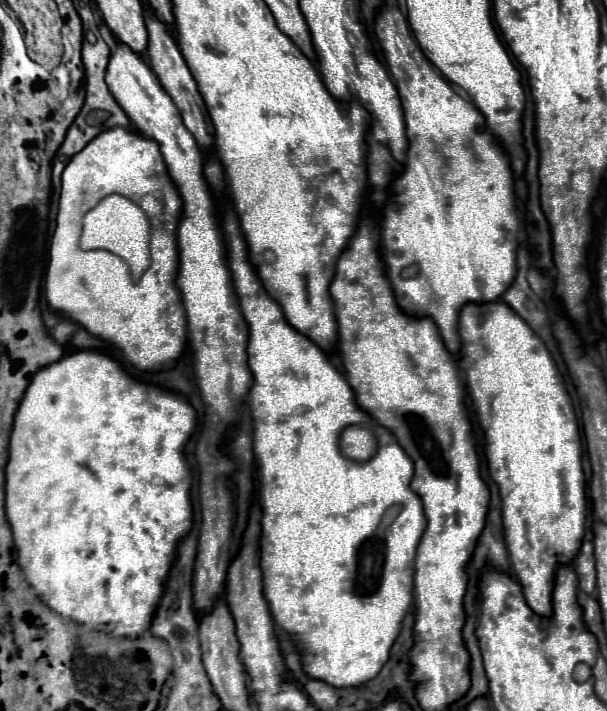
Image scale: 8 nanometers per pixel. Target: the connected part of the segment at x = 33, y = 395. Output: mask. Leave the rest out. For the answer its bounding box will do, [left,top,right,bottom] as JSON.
[5,350,197,636]

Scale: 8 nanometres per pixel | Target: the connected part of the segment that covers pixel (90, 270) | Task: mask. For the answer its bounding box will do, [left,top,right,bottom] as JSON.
[45,128,185,370]

